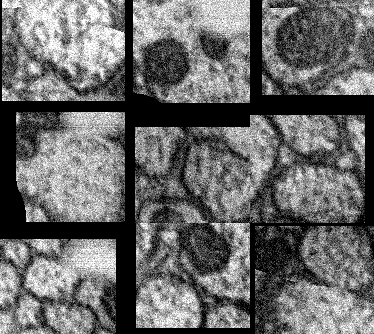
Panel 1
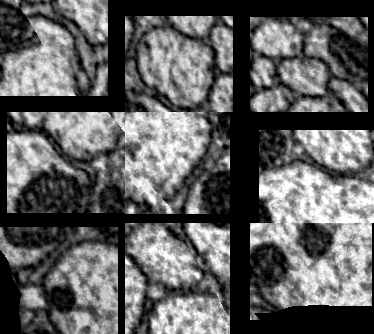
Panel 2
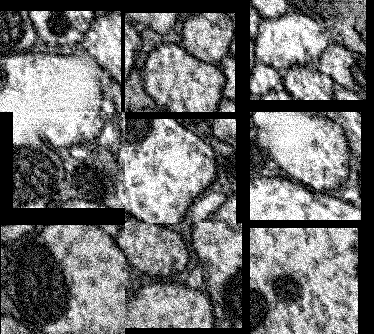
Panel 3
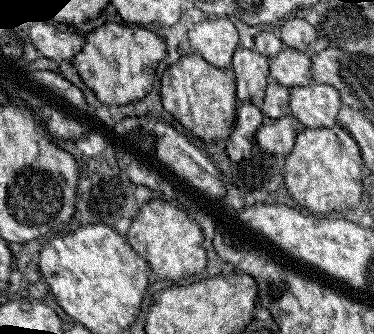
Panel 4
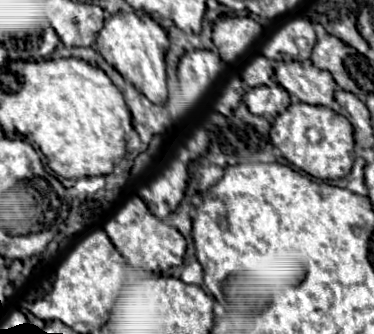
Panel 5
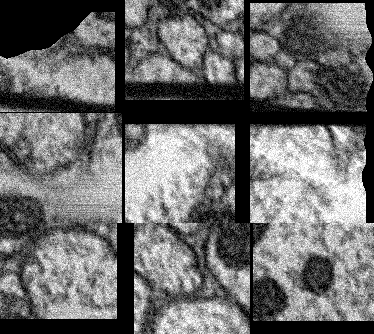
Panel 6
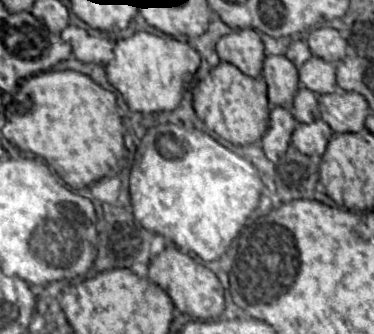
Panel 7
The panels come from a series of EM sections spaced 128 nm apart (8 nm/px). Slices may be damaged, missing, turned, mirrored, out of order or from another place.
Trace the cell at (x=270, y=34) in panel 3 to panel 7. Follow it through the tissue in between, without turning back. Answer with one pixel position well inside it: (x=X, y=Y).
(x=320, y=77)

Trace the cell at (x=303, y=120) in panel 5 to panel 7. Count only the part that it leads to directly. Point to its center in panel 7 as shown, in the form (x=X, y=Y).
(x=359, y=172)

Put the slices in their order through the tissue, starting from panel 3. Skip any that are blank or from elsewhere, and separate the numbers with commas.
3, 5, 1, 2, 6, 4, 7

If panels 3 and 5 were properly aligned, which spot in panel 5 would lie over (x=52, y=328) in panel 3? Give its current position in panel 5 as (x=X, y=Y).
(x=37, y=311)

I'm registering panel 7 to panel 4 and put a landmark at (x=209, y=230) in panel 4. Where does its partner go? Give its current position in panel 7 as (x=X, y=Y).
(x=222, y=277)

